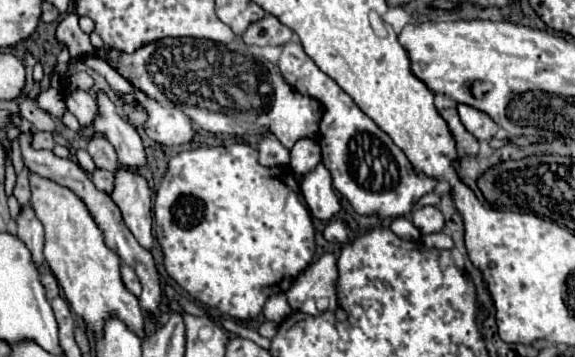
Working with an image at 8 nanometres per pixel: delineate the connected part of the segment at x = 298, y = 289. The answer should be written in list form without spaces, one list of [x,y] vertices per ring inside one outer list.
[[[333,253],[321,255],[293,281],[291,289],[287,291],[293,311],[319,315],[315,301],[321,297],[327,297],[329,301],[337,299],[337,277],[337,257]]]

